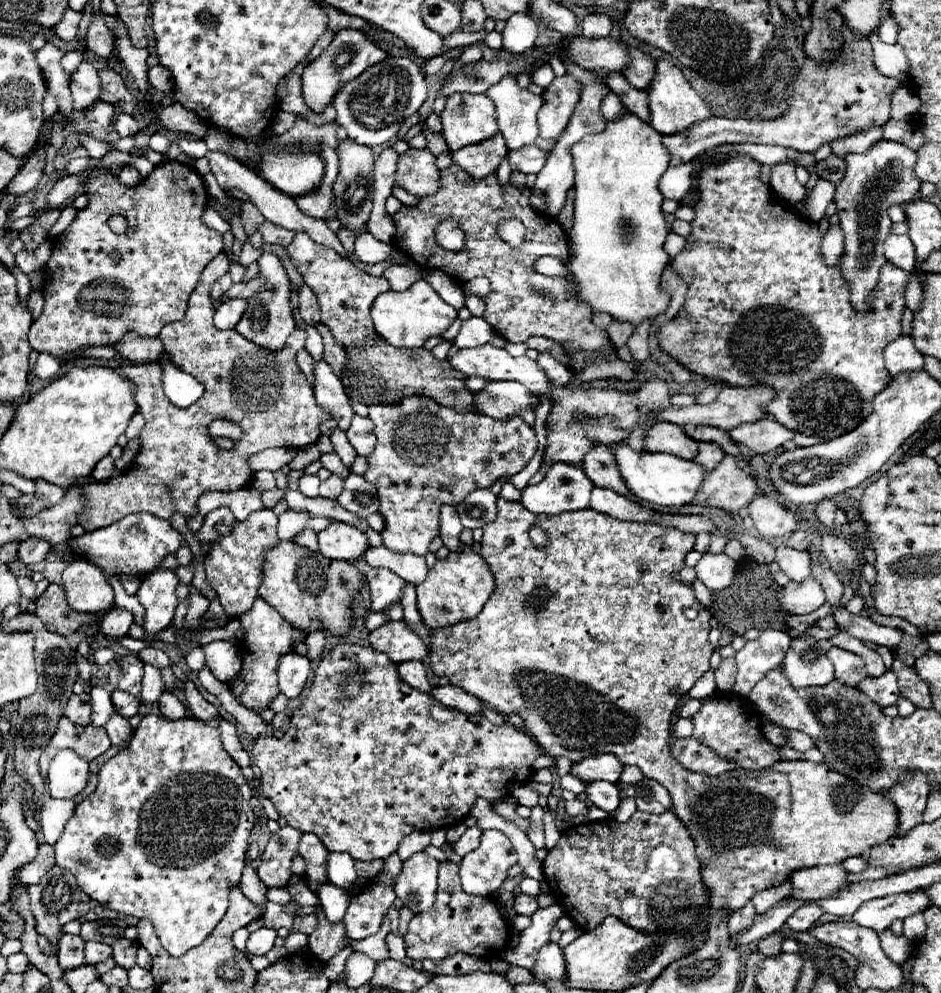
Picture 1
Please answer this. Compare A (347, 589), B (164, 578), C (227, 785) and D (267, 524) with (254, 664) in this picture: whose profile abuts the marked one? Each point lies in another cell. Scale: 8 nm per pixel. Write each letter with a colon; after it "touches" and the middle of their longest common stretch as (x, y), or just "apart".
A: touches (282, 615)
B: apart
C: apart
D: touches (250, 607)

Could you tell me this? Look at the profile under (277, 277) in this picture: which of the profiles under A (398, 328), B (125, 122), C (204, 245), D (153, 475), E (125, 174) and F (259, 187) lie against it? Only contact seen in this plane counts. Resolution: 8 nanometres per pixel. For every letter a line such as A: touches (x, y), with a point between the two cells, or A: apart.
A: apart
B: apart
C: apart
D: touches (261, 346)
E: apart
F: apart

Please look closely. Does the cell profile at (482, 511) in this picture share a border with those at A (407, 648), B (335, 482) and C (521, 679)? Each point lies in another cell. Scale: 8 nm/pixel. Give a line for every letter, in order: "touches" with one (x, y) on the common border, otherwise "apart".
A: apart
B: apart
C: touches (496, 513)

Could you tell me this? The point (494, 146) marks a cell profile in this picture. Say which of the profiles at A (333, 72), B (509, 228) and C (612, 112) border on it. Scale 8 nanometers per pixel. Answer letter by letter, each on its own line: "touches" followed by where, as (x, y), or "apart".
A: apart
B: apart
C: apart

